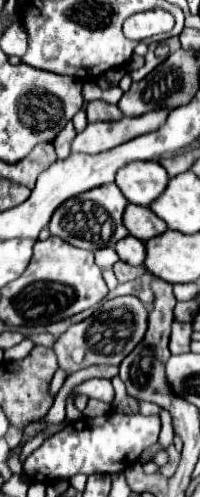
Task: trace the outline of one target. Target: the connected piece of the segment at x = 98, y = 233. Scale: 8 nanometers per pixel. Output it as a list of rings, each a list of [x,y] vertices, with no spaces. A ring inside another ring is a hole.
[[[106,184],[94,190],[88,190],[84,194],[78,194],[70,200],[66,200],[52,216],[48,228],[54,236],[62,238],[64,242],[84,248],[84,250],[100,250],[100,248],[114,248],[122,238],[128,236],[128,230],[122,222],[124,210],[128,206],[128,200],[118,190],[116,184]]]

